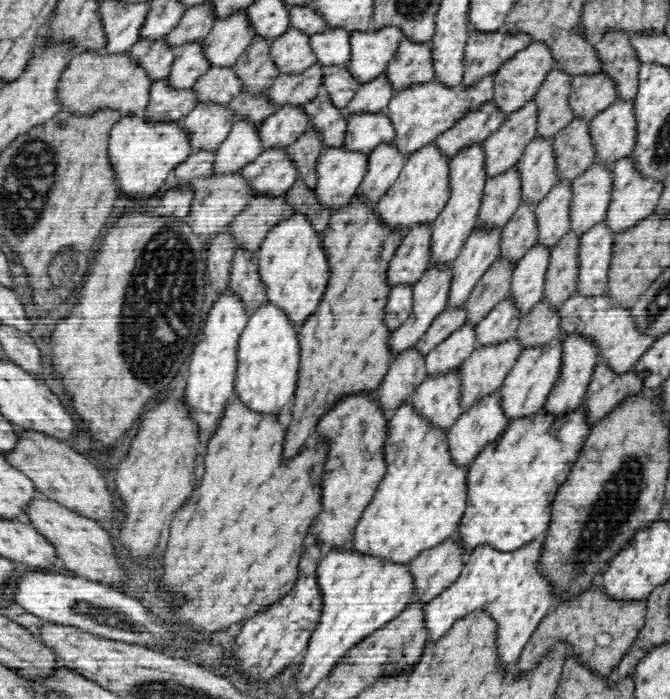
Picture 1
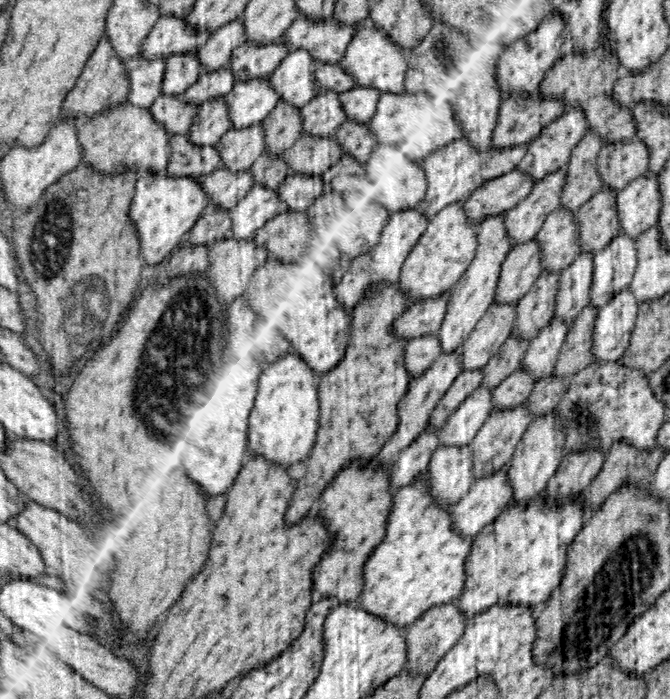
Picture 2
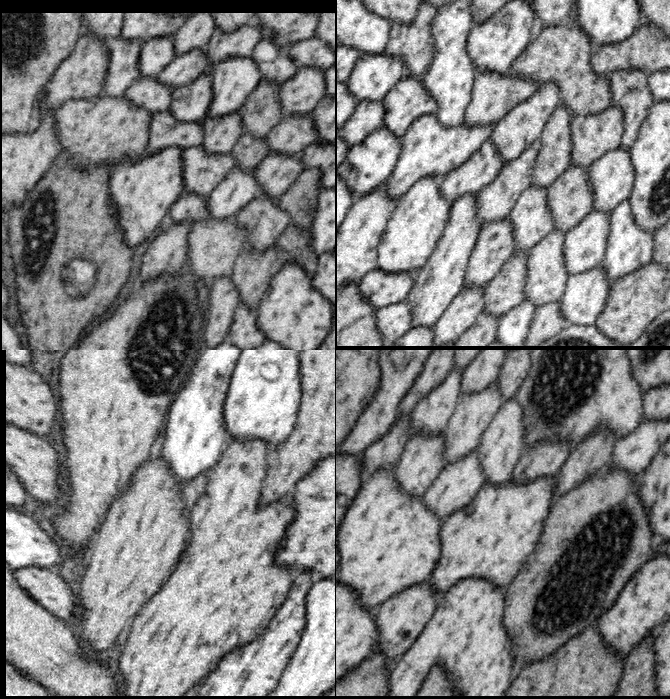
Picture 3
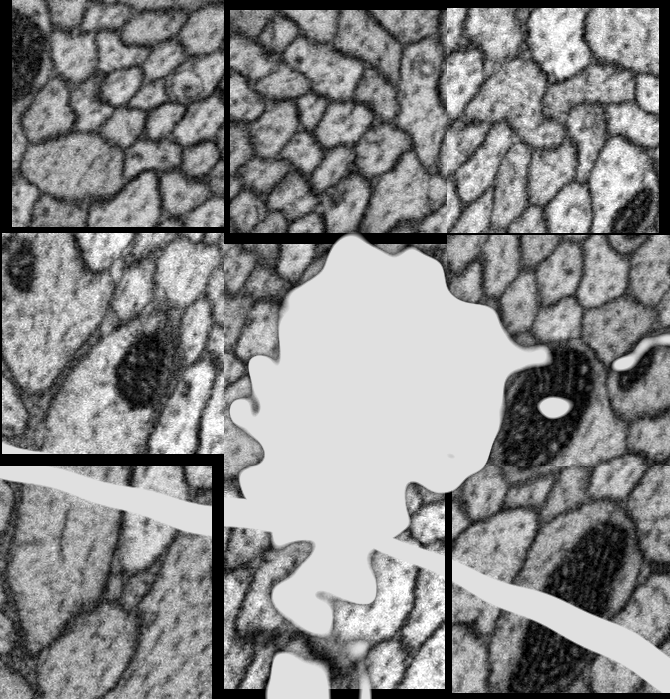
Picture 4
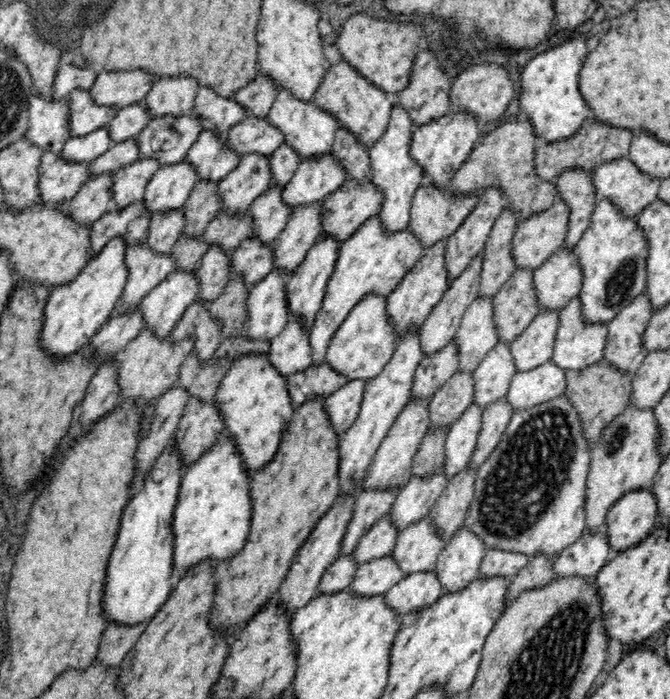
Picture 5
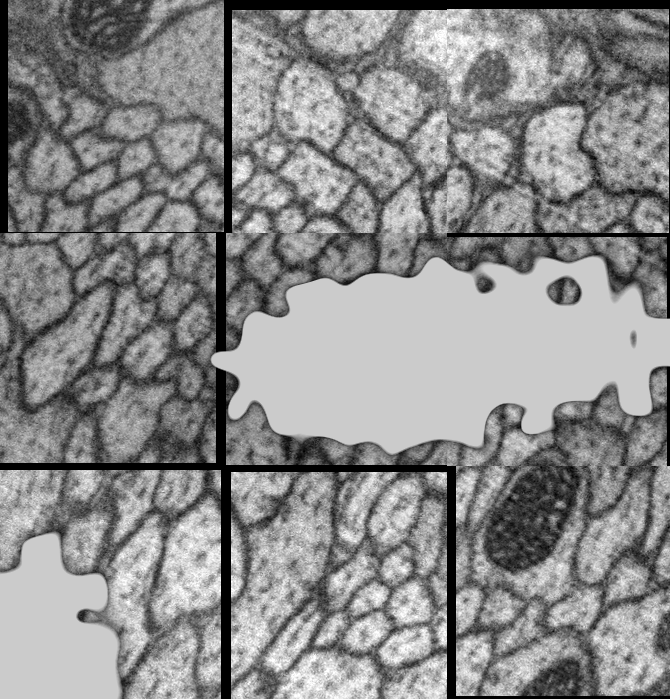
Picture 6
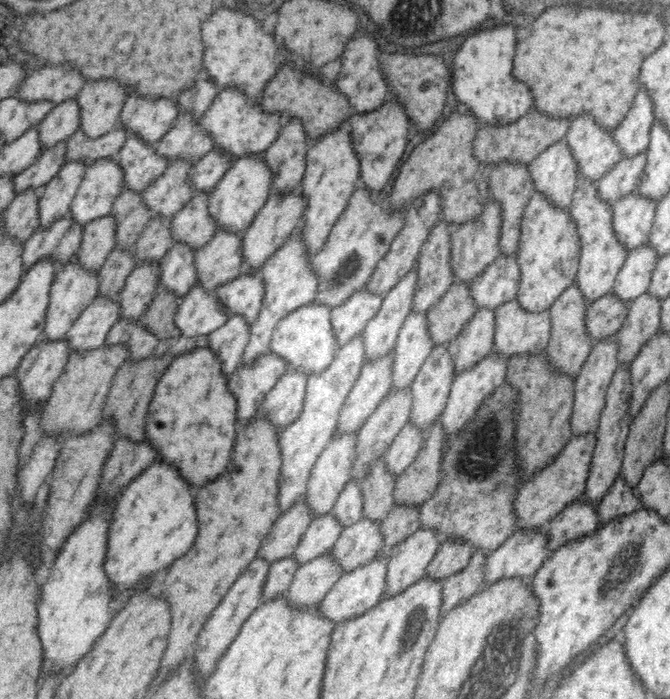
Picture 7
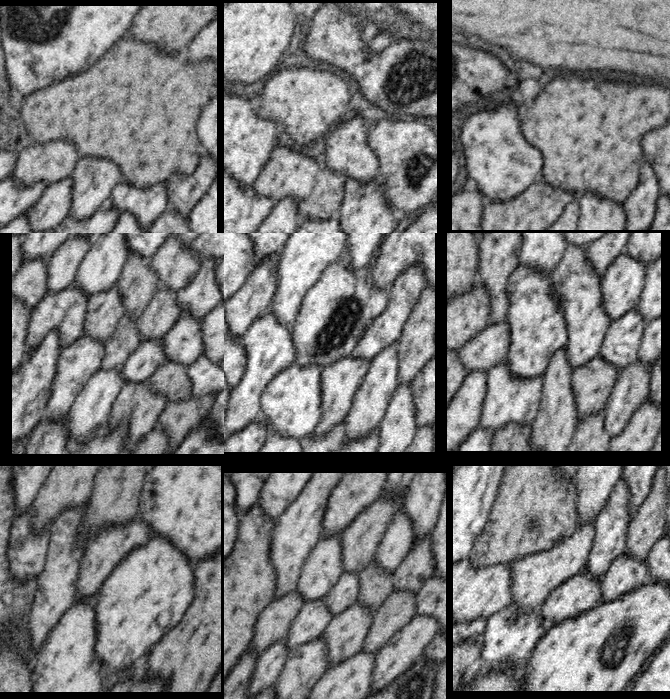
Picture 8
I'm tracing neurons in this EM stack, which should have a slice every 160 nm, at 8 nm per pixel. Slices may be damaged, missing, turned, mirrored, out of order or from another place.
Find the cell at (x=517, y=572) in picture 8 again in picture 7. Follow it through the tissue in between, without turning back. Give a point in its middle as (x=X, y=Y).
(x=548, y=494)

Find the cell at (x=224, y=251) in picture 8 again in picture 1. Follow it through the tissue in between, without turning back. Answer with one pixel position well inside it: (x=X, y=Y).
(x=369, y=54)

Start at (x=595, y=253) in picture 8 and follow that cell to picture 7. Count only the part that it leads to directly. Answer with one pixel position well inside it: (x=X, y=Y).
(x=623, y=179)

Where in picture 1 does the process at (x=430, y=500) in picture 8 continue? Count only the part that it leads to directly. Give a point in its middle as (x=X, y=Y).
(x=553, y=214)

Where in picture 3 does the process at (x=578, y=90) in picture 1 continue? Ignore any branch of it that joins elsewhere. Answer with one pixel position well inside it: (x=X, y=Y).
(x=592, y=137)

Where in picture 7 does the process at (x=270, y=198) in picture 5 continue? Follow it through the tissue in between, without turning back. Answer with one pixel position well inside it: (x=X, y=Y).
(x=191, y=227)

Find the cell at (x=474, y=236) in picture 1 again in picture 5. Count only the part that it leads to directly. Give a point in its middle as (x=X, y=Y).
(x=392, y=470)

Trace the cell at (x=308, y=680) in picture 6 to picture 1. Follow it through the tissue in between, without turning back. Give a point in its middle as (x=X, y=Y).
(x=421, y=501)

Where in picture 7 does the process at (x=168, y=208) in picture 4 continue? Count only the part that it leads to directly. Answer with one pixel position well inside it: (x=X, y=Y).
(x=73, y=291)

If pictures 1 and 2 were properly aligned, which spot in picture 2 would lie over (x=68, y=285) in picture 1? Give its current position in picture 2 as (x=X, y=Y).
(x=93, y=310)

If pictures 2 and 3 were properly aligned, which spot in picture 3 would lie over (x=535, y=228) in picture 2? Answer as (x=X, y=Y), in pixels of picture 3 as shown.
(x=522, y=174)

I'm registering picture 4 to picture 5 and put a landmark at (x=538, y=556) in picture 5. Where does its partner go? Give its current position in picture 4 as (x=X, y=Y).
(x=555, y=507)

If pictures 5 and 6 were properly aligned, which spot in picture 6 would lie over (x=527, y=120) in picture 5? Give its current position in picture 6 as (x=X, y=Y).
(x=539, y=154)

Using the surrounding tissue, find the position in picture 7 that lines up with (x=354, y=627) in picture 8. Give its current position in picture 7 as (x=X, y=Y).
(x=346, y=571)

